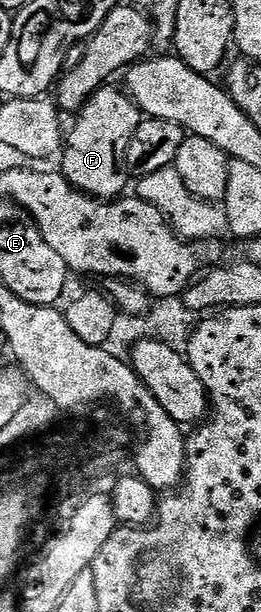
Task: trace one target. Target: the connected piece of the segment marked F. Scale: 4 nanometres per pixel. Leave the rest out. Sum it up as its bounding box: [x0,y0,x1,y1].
[61,86,141,198]

